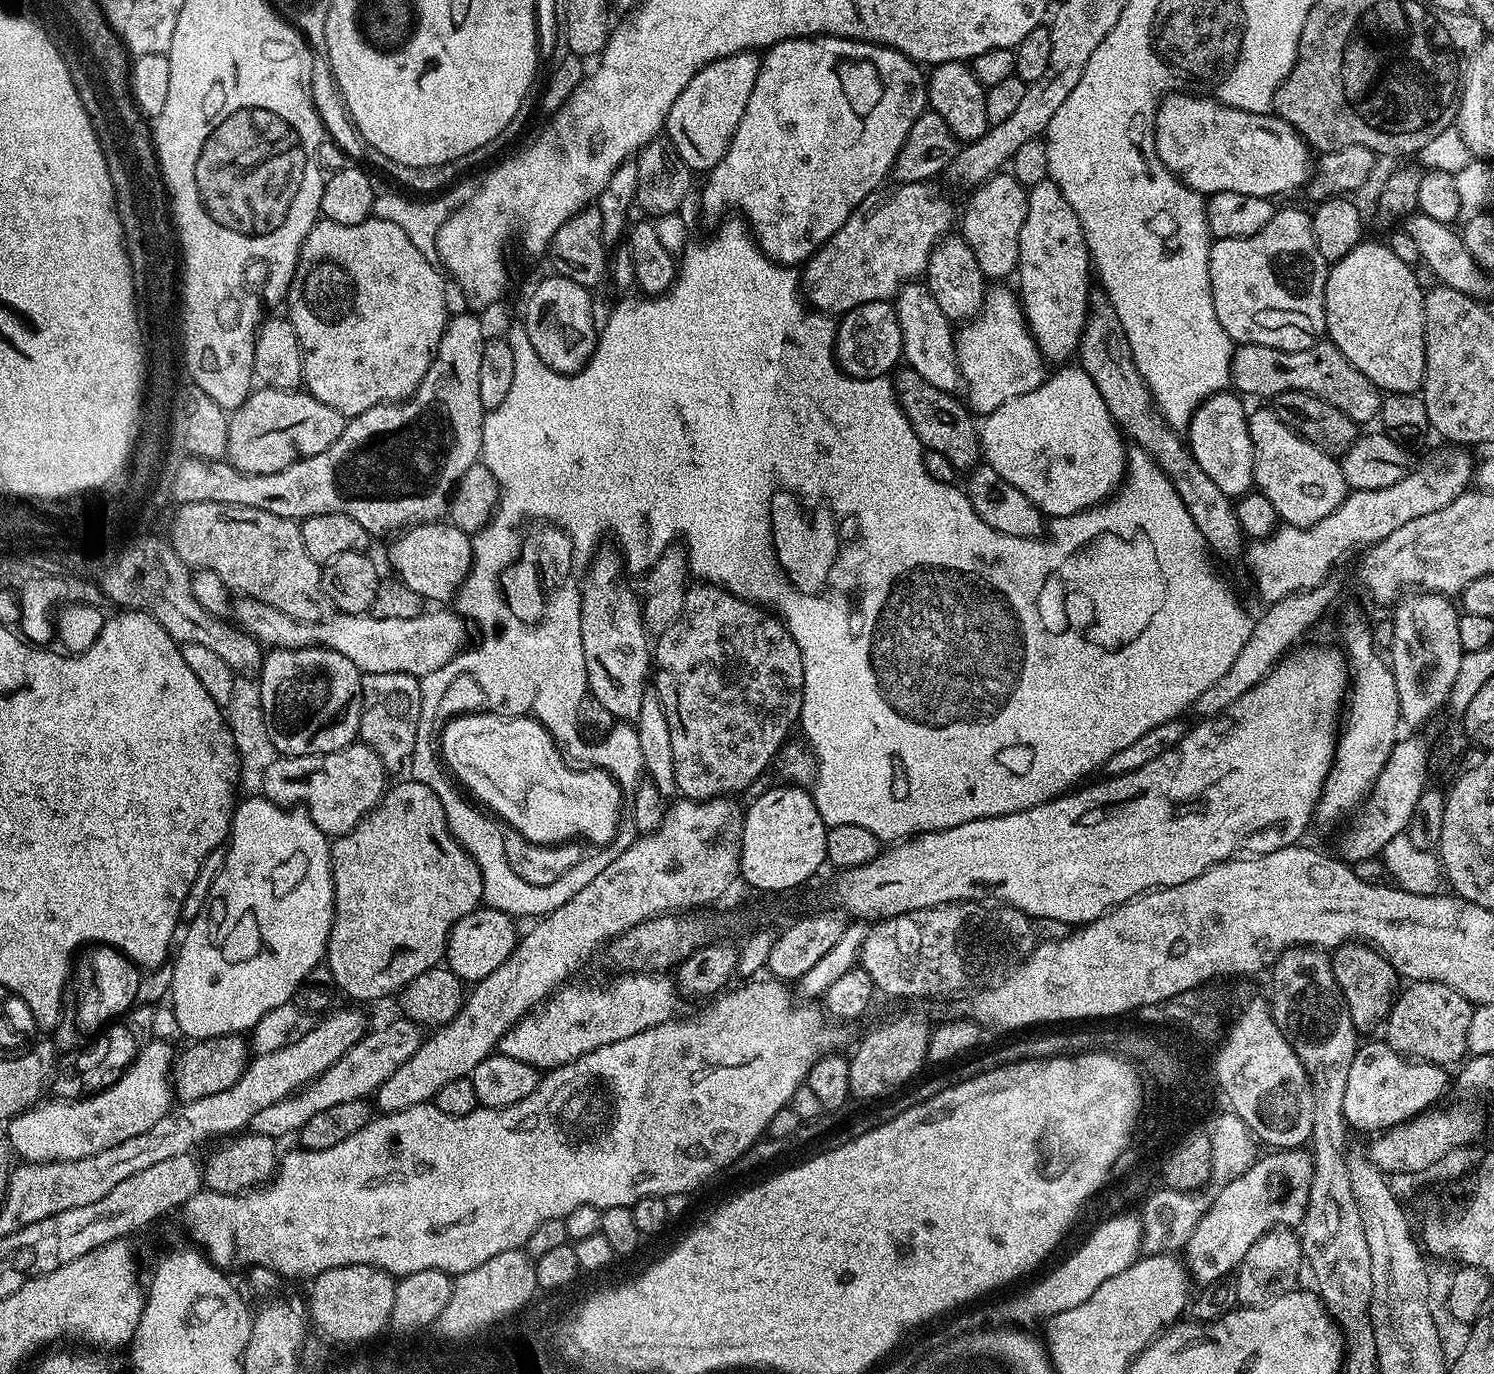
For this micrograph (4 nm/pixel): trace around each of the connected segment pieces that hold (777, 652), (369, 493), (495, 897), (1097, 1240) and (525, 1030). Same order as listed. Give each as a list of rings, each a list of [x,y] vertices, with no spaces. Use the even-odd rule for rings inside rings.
[[[696,582],[686,594],[686,602],[682,606],[682,614],[658,637],[654,644],[654,691],[660,695],[662,706],[666,710],[666,722],[670,722],[670,747],[674,749],[674,774],[676,787],[681,797],[690,800],[712,800],[716,796],[731,797],[732,792],[740,792],[748,788],[764,771],[773,767],[780,747],[789,739],[792,727],[797,727],[804,701],[804,663],[798,650],[798,642],[784,625],[783,619],[775,611],[754,604],[751,600],[742,600],[730,594],[718,584]]]
[[[471,311],[460,312],[449,319],[448,325],[444,327],[442,334],[442,342],[440,349],[436,352],[434,362],[430,366],[430,370],[426,374],[426,378],[422,378],[422,382],[418,386],[418,390],[413,396],[409,396],[406,402],[399,404],[379,404],[370,410],[366,410],[362,414],[351,417],[345,423],[342,434],[338,438],[338,442],[334,442],[334,446],[330,446],[326,450],[322,450],[322,454],[314,454],[308,456],[304,460],[296,460],[290,466],[286,466],[286,470],[278,470],[274,474],[250,474],[249,472],[239,472],[234,465],[229,464],[227,459],[218,460],[184,460],[178,465],[172,477],[170,491],[176,499],[177,505],[193,504],[194,502],[218,502],[219,504],[241,504],[242,506],[250,506],[258,510],[266,510],[270,514],[278,514],[287,520],[295,520],[303,522],[306,518],[317,516],[323,512],[333,512],[334,514],[346,514],[350,518],[354,518],[354,522],[367,530],[369,537],[384,536],[387,532],[391,534],[399,533],[405,528],[413,528],[415,524],[431,524],[439,521],[441,517],[448,511],[450,497],[456,487],[456,484],[462,478],[462,474],[466,474],[466,470],[470,470],[472,464],[480,460],[480,447],[482,446],[482,426],[484,425],[484,417],[486,410],[482,406],[482,397],[478,395],[478,369],[482,367],[482,350],[484,349],[484,341],[486,333],[484,333],[484,324]]]
[[[452,794],[441,795],[442,810],[446,810],[446,822],[452,832],[452,837],[464,847],[465,852],[470,854],[470,858],[474,858],[474,862],[482,874],[483,903],[494,910],[502,910],[513,918],[521,918],[520,916],[539,918],[558,910],[558,906],[570,902],[570,898],[574,898],[574,894],[578,894],[578,890],[582,890],[582,886],[594,882],[594,878],[598,878],[598,874],[602,874],[602,870],[606,870],[606,866],[610,866],[610,862],[614,862],[614,858],[618,858],[618,854],[625,852],[629,846],[627,839],[615,838],[606,846],[593,852],[589,860],[575,868],[567,879],[563,879],[557,889],[531,888],[522,884],[520,880],[512,876],[512,873],[508,872],[508,866],[504,863],[501,853],[500,837],[497,836],[501,825],[495,819],[487,820],[479,812],[481,809],[475,803],[467,804],[460,796],[448,795]]]
[[[1117,1214],[1103,1220],[1089,1231],[1086,1246],[1064,1264],[1063,1268],[1055,1272],[1051,1278],[1037,1280],[1025,1296],[1009,1299],[1006,1307],[1002,1309],[1005,1321],[1016,1326],[1029,1325],[1030,1320],[1047,1321],[1050,1316],[1062,1314],[1062,1310],[1070,1310],[1086,1302],[1106,1278],[1114,1278],[1114,1274],[1122,1274],[1142,1252],[1142,1220],[1139,1215]]]
[[[632,970],[597,988],[576,983],[565,983],[543,1004],[523,1016],[500,1039],[499,1055],[518,1058],[541,1070],[561,1068],[582,1058],[582,1054],[590,1054],[590,1050],[598,1050],[598,1046],[622,1042],[622,1038],[630,1038],[630,1034],[642,1034],[642,1030],[677,1019],[679,1012],[676,1011],[682,1003],[676,981],[668,974]]]

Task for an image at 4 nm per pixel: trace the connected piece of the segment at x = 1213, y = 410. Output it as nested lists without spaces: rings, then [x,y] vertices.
[[[1225,390],[1207,396],[1192,413],[1192,421],[1186,429],[1186,443],[1192,450],[1192,457],[1206,470],[1209,478],[1214,478],[1218,490],[1233,498],[1244,496],[1253,491],[1255,446],[1250,442],[1248,412],[1245,401],[1235,391]]]

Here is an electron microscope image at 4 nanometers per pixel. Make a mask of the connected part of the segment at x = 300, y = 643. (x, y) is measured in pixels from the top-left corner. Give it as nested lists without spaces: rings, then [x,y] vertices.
[[[240,598],[234,604],[234,620],[248,635],[256,637],[261,645],[272,648],[323,646],[338,650],[338,654],[346,654],[346,658],[350,658],[350,662],[354,662],[354,666],[358,666],[364,674],[410,674],[422,678],[434,670],[442,670],[442,666],[446,666],[456,655],[463,652],[469,643],[469,625],[455,610],[425,610],[418,618],[333,614],[327,620],[310,624],[290,618],[280,610],[266,606],[264,602]]]

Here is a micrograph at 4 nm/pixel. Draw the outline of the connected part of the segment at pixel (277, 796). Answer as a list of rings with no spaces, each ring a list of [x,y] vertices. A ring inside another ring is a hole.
[[[362,742],[347,744],[342,750],[317,756],[285,756],[265,770],[264,793],[275,804],[299,806],[325,836],[344,836],[371,812],[386,791],[382,758]]]

